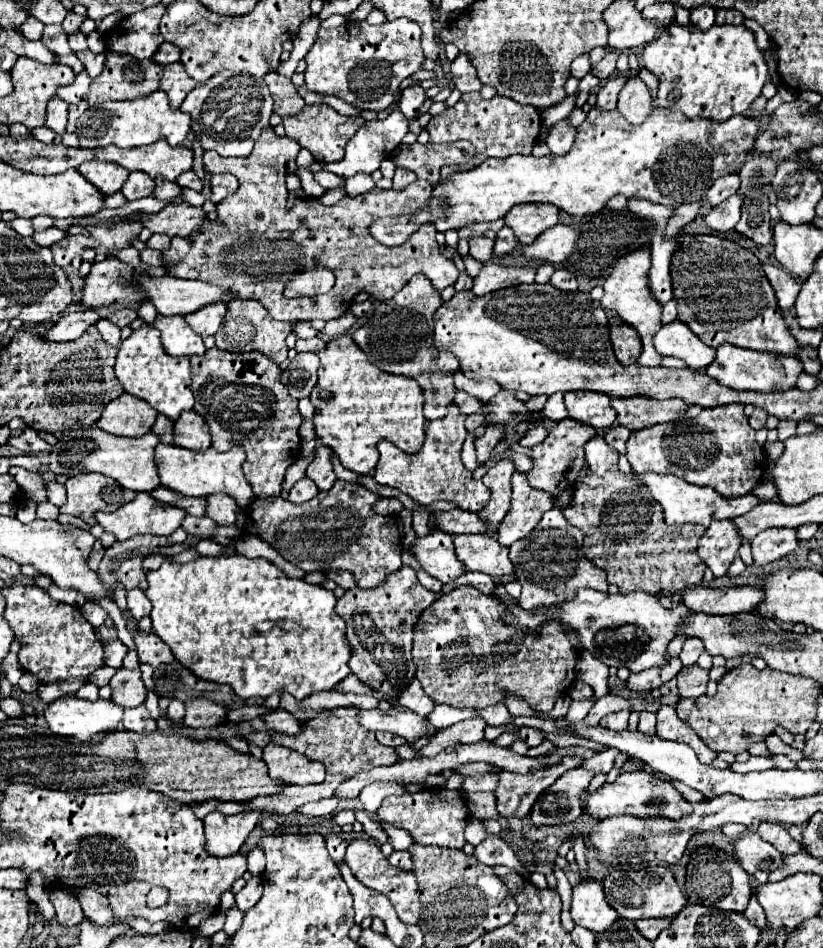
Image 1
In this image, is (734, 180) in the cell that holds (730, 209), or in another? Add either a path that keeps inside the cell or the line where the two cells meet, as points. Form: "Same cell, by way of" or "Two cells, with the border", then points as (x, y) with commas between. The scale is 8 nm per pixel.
Two cells, with the border (713, 208), (717, 207), (718, 205), (720, 205), (720, 203), (723, 203), (726, 199), (729, 199), (732, 195), (735, 195), (738, 192)

